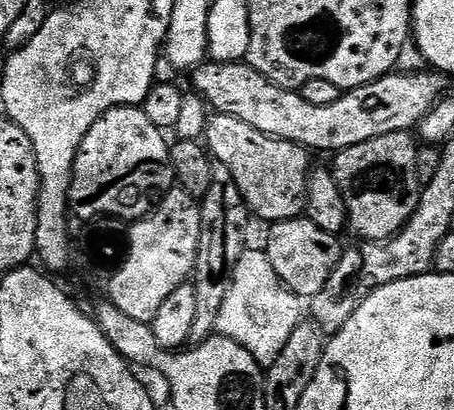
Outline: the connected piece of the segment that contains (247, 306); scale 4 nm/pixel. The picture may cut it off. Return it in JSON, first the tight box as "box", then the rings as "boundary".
{"box":[216,250,305,369],"boundary":[[[266,250],[244,251],[241,261],[237,261],[237,269],[233,269],[229,293],[225,293],[225,305],[221,305],[221,313],[217,313],[216,332],[249,349],[260,367],[266,369],[281,357],[281,349],[285,349],[293,329],[297,329],[304,319],[305,301],[290,291],[281,277],[277,277],[277,269],[269,265]]]}

